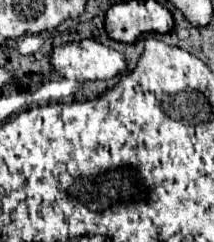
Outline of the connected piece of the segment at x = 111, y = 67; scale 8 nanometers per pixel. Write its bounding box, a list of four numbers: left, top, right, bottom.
[51,39,129,81]

